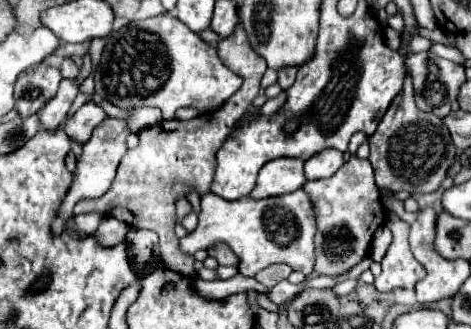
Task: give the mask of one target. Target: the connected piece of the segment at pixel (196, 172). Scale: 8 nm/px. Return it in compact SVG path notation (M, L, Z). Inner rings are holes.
M237 24L231 36L223 38L217 44L217 54L229 70L243 78L241 88L215 112L201 114L187 122L175 120L173 130L171 126L165 126L165 122L145 128L139 134L139 144L127 150L127 154L123 156L113 186L101 198L87 198L75 204L75 214L101 210L107 216L125 220L129 226L155 230L161 242L161 260L169 268L179 268L183 274L189 276L195 274L195 258L179 250L179 238L175 236L175 198L179 194L187 194L191 188L209 190L215 174L217 150L225 142L233 126L245 116L249 104L259 92L263 72L267 70L267 62L251 48L247 32L241 24Z

